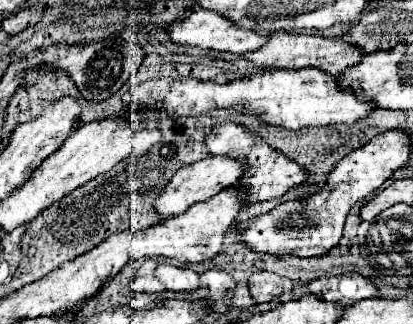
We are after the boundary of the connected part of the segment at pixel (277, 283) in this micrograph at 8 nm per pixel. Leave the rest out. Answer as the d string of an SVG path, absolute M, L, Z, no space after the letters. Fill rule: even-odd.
M258 271L250 277L250 293L252 299L256 303L264 303L264 301L272 301L278 295L282 295L284 291L292 289L292 281L288 277L276 275L276 273L268 273L268 271Z

